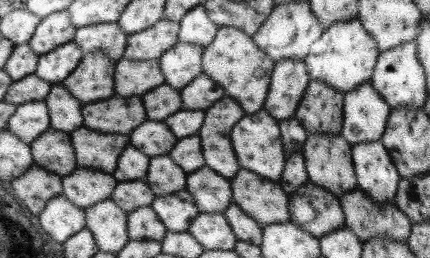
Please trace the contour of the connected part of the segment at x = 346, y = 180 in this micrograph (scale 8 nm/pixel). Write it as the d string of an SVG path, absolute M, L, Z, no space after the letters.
M341 133L337 136L308 134L305 144L303 144L302 154L305 158L308 180L315 186L321 186L323 190L329 190L338 199L359 186L356 180L355 162L351 160L349 145L351 144Z

